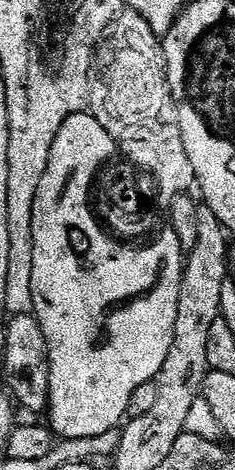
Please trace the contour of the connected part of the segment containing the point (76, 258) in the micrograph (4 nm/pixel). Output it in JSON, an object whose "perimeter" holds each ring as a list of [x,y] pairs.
{"perimeter":[[[88,111],[75,114],[59,126],[47,170],[39,178],[33,211],[33,249],[35,267],[31,269],[32,315],[43,326],[49,351],[49,406],[48,427],[61,440],[95,438],[107,431],[120,429],[127,416],[127,402],[139,386],[152,384],[157,379],[167,350],[175,338],[175,314],[179,310],[179,290],[183,271],[183,253],[174,233],[165,236],[167,242],[140,254],[130,248],[112,245],[85,212],[85,184],[93,167],[99,162],[113,160],[115,145],[111,134],[99,126]]]}

